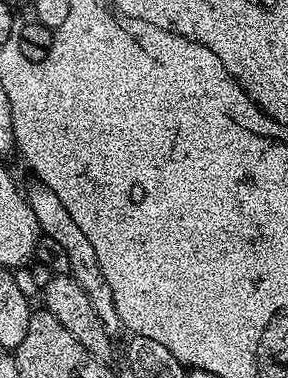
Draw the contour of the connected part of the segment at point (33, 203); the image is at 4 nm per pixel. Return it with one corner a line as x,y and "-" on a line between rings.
36,183
32,190
27,190
26,200
34,211
34,219
42,230
43,236
55,239
64,248
66,255
70,255
70,276
82,287
82,291
86,291
106,331
113,335
119,334
118,331
121,332
122,326
118,307
114,307
114,295
110,291
110,283
106,283
102,275
102,267
98,267
98,255
94,255
94,247
90,247
90,239
82,235
82,227
74,223
70,211
66,211
64,201
58,199
58,195
54,195
54,191
50,191
50,187
42,183

